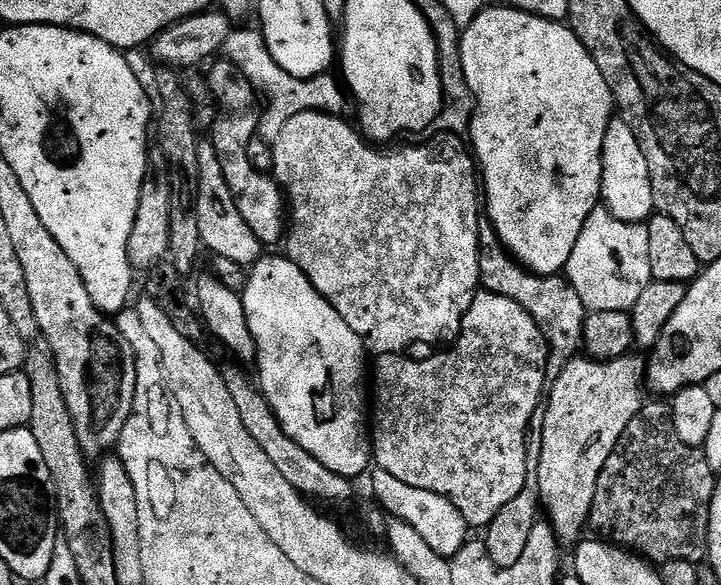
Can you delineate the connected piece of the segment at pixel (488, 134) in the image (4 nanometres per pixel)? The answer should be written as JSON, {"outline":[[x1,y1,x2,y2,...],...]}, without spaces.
{"outline":[[501,6,499,8,487,8,482,10,482,14,478,14,478,18,474,18,474,22,470,22,470,26,466,26,460,34,460,53,462,54,462,70,466,74,466,82,472,91,472,97,476,99,476,106,472,109,472,126,470,129,470,148,474,153,475,163,478,165,479,175,482,177,482,196,488,199,488,216,493,228,500,236,500,241,504,247,512,254,512,258,528,271,536,276,554,276,563,273,570,262,570,254,574,254,574,242,578,242,578,234,582,234,582,226,586,226,586,218,590,218,590,214,601,203,600,183,602,182,602,142,606,138,606,130,608,124,614,118,614,101,612,91,606,82,606,78,602,78,602,70,598,70,598,62,594,62,594,58,590,58,590,54,586,50,586,46,582,46,582,42,576,37,567,23,557,22,554,20,543,20,542,18,534,18,530,14,526,14,522,10,511,6]]}

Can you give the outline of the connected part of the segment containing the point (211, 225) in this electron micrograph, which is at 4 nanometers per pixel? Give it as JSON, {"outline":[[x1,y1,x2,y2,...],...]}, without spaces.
{"outline":[[208,138,201,139,198,143,196,213,200,243,207,251,209,248,212,256,230,258,230,262,238,262,245,266,251,266,260,259,261,242,258,238,254,238,254,230,246,226,238,206,234,206,234,194,230,194,230,186,226,186,226,178,222,174,222,162,218,162,218,154,211,139]]}

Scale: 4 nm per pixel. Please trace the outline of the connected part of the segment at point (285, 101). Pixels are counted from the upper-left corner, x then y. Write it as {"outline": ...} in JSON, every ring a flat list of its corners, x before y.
{"outline":[[241,27,228,35,222,49,222,56,223,59,234,62,234,66,238,66,238,70,242,70,242,74,246,74,246,78,250,78,257,93,263,99,264,96,268,99,268,105,265,103,260,113,258,129,260,137,269,142,276,141,278,134,282,134,282,126,286,126,286,122,290,122,290,118,294,118,294,114,303,112,343,113,346,92,337,77,336,81,332,74,325,74,303,80,294,78,294,74,286,74,286,70,282,70,282,66,278,66,278,62,274,62,264,41,263,31,257,30,255,27,253,27,254,29,248,27]]}

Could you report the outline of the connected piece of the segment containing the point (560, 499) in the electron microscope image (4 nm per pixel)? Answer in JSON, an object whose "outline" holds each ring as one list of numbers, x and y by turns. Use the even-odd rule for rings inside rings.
{"outline":[[629,354,613,360,574,358,564,367,562,374,555,376,547,389,546,407,542,412,542,454,536,473,543,515,548,515,545,516,547,523,552,525,561,545,575,546,585,535,602,466,606,466,606,458,610,458,614,446,618,446,626,426,630,426,646,403,646,360,643,355,636,355,640,354]]}

